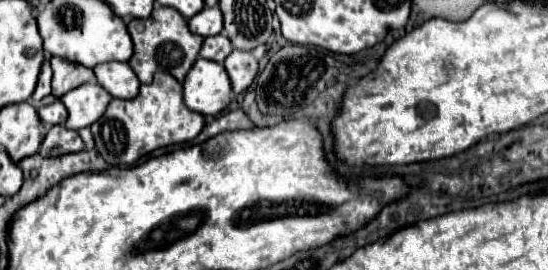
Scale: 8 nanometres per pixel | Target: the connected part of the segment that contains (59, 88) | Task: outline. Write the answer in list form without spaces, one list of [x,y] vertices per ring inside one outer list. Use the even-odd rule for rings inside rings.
[[[54,56],[50,60],[54,76],[52,76],[52,94],[56,98],[60,98],[62,94],[86,84],[86,82],[94,82],[94,72],[92,68],[86,68],[82,64],[76,62],[68,62],[64,58]]]

